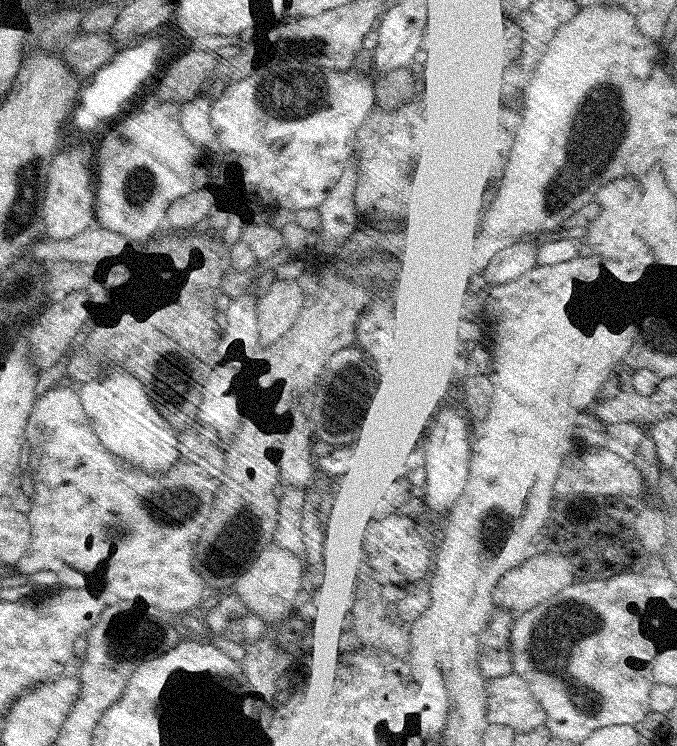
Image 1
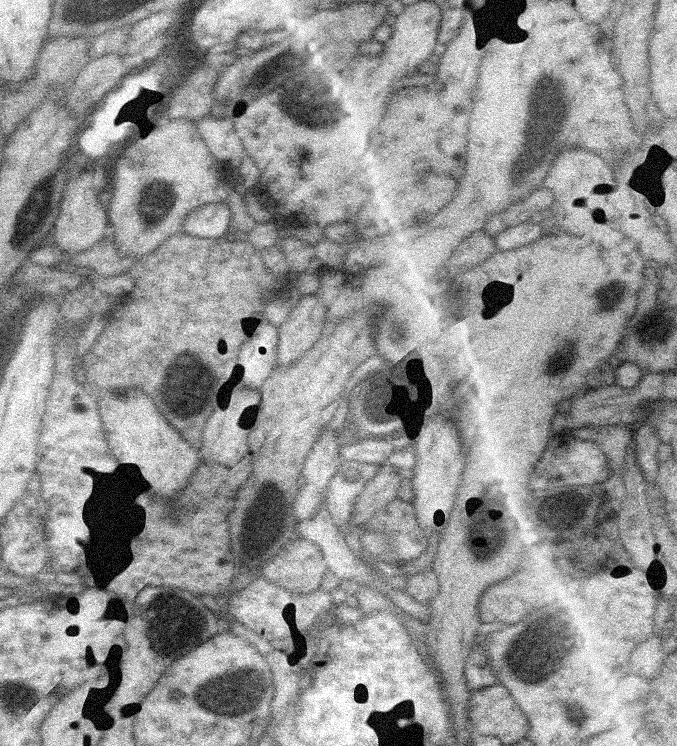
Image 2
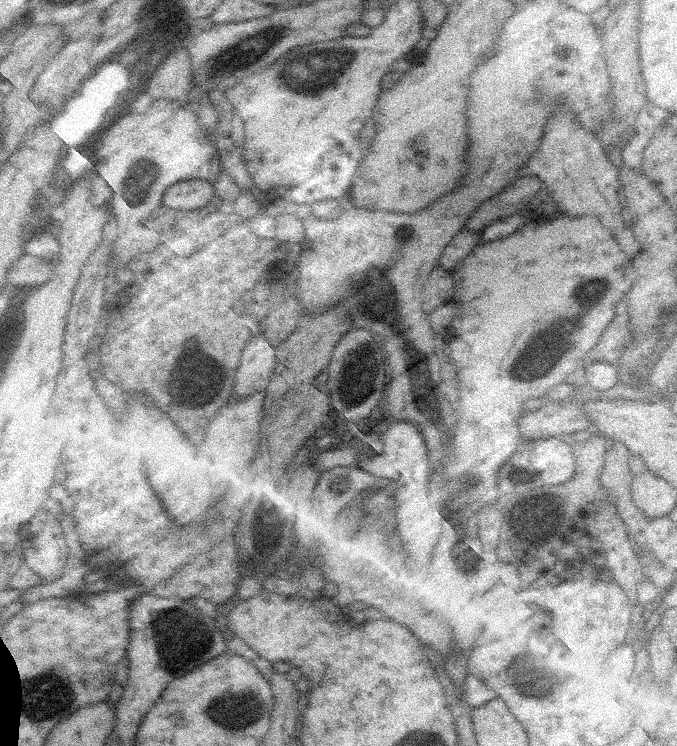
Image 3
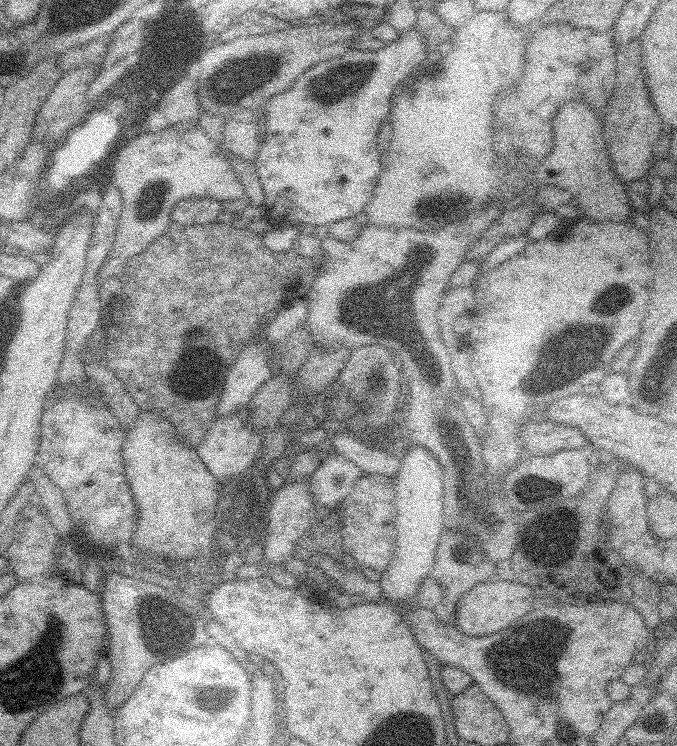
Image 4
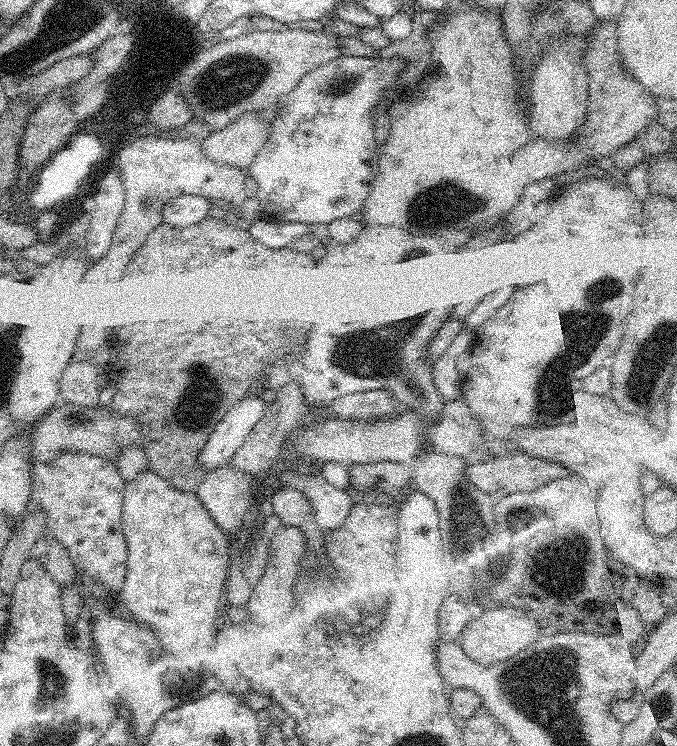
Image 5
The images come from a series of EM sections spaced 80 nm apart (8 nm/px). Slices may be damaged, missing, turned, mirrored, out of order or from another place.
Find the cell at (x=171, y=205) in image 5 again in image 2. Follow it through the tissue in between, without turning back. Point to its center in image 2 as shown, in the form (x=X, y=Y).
(x=209, y=222)

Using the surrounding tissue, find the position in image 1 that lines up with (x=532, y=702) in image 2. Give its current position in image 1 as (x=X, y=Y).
(x=544, y=693)

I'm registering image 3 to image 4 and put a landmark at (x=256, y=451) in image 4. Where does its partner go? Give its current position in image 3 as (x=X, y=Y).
(x=256, y=459)

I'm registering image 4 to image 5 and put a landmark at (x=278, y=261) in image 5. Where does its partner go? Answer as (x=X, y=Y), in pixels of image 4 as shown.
(x=279, y=267)

